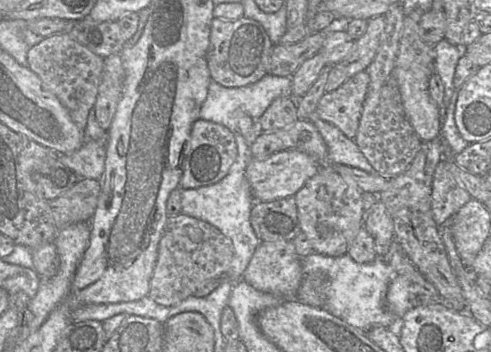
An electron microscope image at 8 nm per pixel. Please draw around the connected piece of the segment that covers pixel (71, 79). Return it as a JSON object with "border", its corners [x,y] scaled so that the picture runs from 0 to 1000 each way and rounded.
{"border":[[[112,94],[61,134],[55,170],[59,193],[79,216],[90,250],[118,278],[157,361],[173,372],[181,315],[191,304],[200,267],[212,165],[159,122],[138,94]]]}

